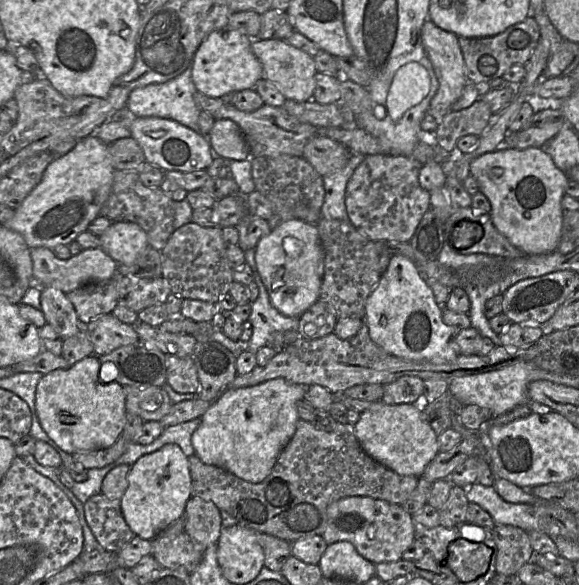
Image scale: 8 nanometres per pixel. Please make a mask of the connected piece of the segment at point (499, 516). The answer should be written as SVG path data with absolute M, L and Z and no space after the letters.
M474 483L466 489L469 502L478 504L494 519L496 525L511 525L530 531L543 532L543 526L535 516L531 504L510 503L505 501L492 486Z

